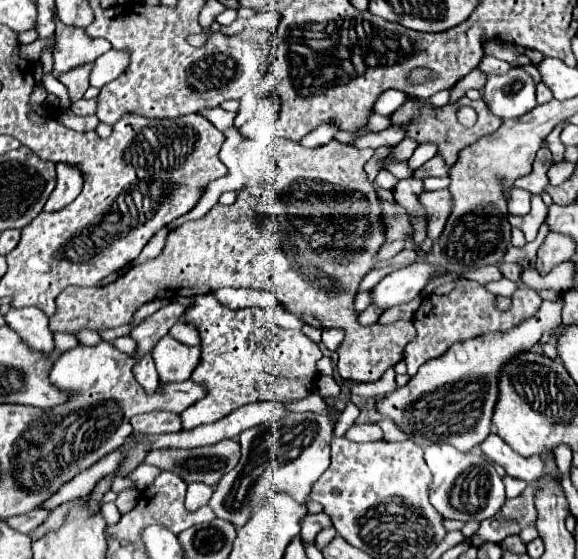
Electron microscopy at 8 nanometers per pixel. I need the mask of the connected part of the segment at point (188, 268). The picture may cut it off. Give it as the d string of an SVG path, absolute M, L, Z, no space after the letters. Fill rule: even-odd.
M284 138L276 140L272 145L276 147L278 170L274 180L264 180L260 184L246 186L244 190L240 190L232 206L216 204L200 220L190 220L174 228L166 236L164 250L156 258L132 266L116 282L94 288L68 286L66 290L62 290L62 294L56 298L58 310L50 318L50 330L74 334L82 328L88 328L92 332L100 332L128 324L132 314L142 304L156 298L176 300L180 296L198 296L214 292L222 286L256 288L272 292L288 312L296 314L302 322L310 326L344 328L346 336L337 351L337 369L342 380L376 382L386 372L386 368L398 364L402 360L406 344L416 338L414 324L410 320L398 320L388 326L360 326L356 322L356 312L352 306L362 276L376 266L388 264L374 262L374 256L382 246L382 224L378 224L378 194L364 174L364 164L372 158L374 150L360 150L354 144L344 144L338 140L330 140L328 144L318 148L304 148L302 144ZM266 220L276 222L276 228L262 230Z

